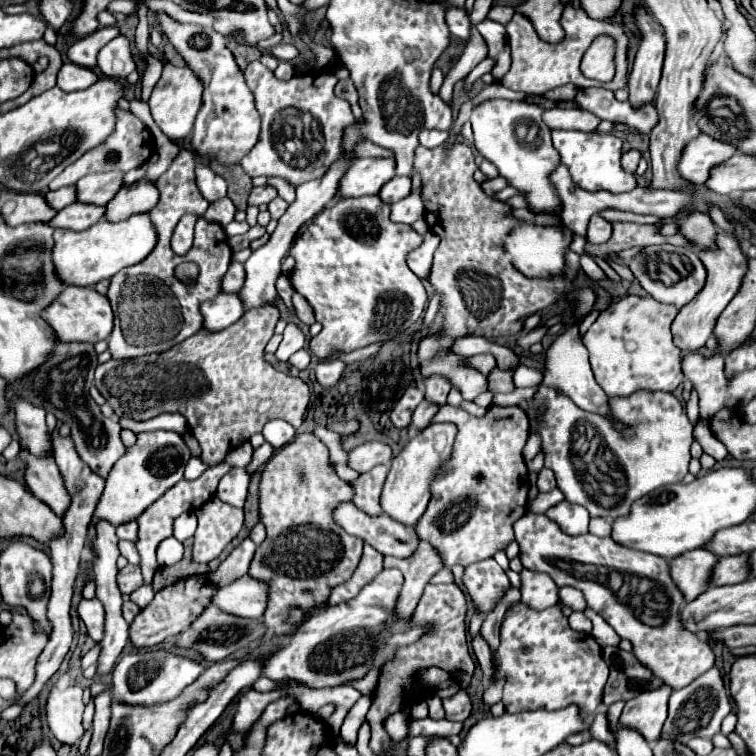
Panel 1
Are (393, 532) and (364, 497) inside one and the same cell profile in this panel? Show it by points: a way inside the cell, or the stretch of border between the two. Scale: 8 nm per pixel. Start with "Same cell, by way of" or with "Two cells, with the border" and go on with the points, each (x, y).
Two cells, with the border (353, 502), (354, 505), (356, 505), (356, 507), (360, 509), (360, 511), (367, 513), (367, 515), (376, 517), (383, 514)

